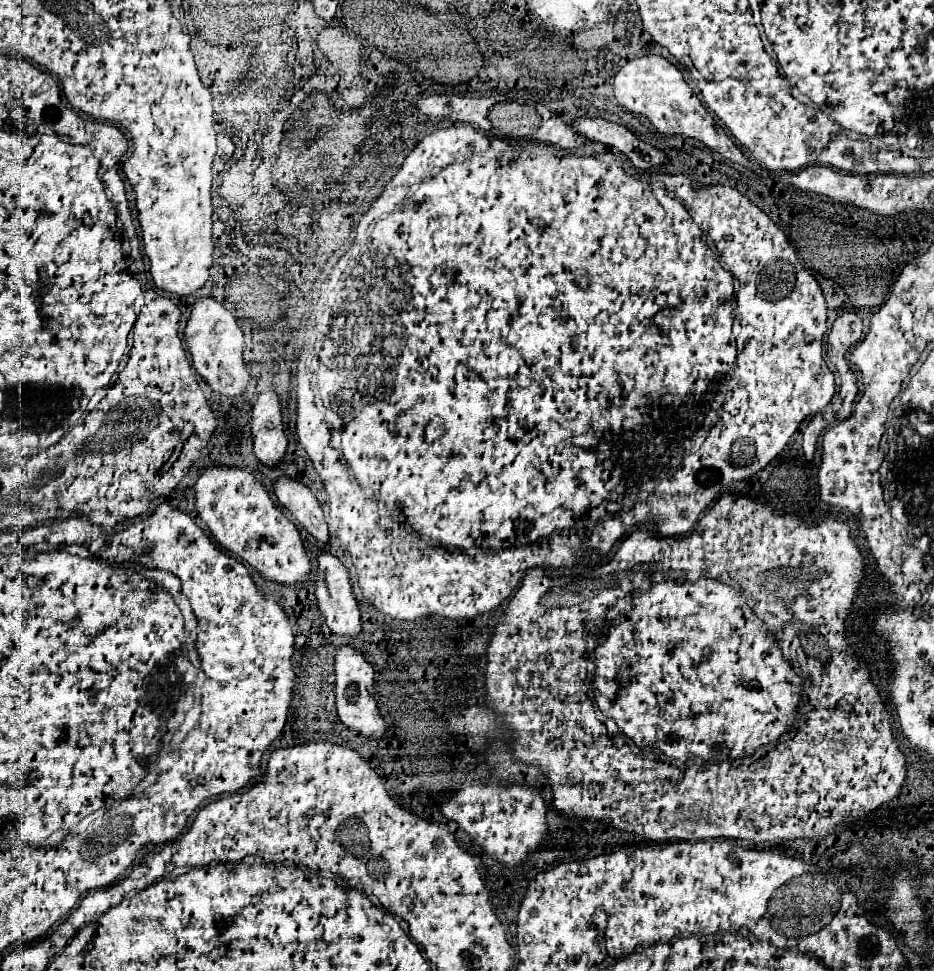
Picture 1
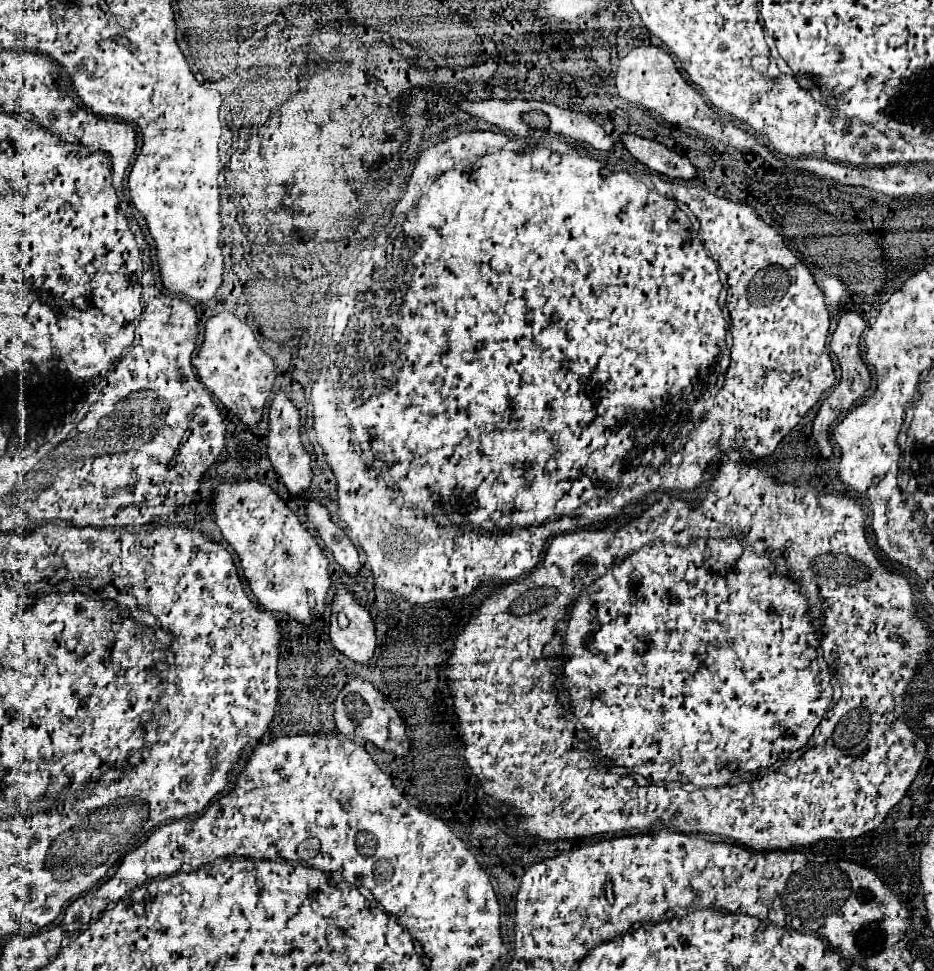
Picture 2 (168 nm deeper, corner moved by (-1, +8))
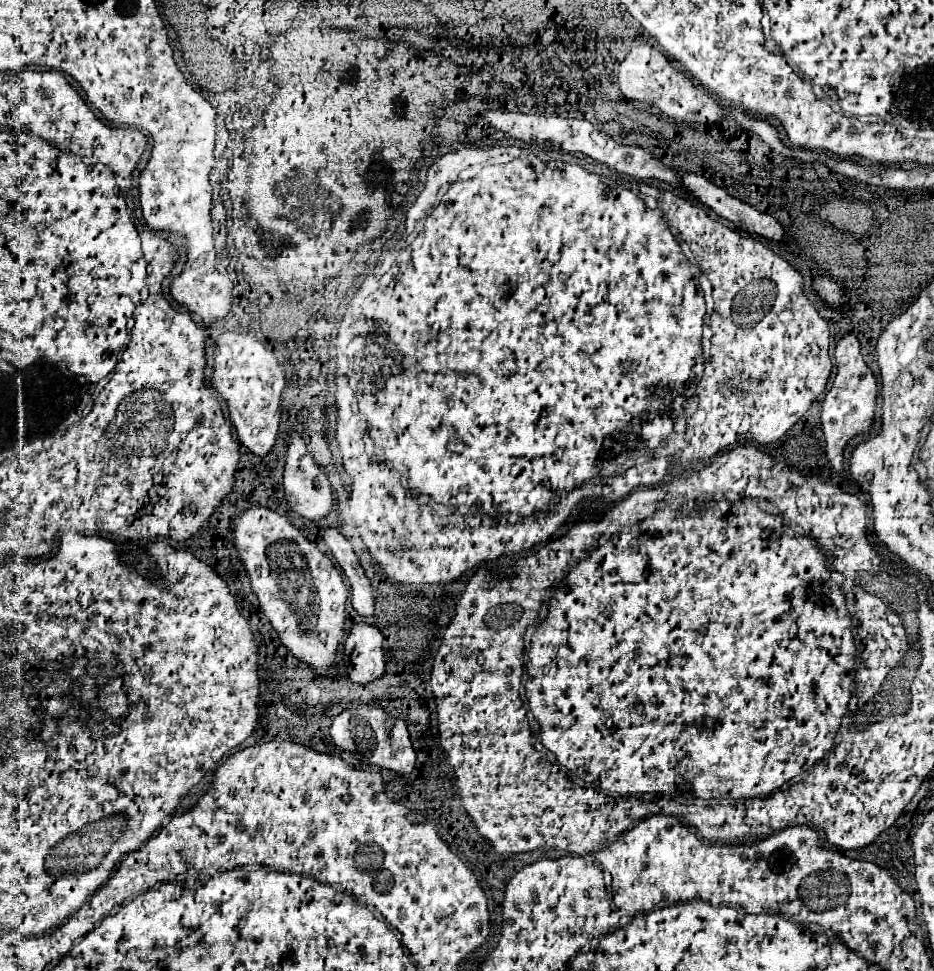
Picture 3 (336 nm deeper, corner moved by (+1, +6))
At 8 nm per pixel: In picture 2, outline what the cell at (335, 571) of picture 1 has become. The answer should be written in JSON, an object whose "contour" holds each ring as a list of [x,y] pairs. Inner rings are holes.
{"contour":[[[338,584],[330,604],[332,644],[354,662],[366,664],[376,648],[374,620],[346,584]]]}

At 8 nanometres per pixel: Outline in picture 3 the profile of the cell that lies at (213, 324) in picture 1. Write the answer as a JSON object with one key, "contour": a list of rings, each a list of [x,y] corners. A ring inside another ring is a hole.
{"contour":[[[224,332],[216,342],[212,384],[228,402],[230,420],[236,428],[238,440],[254,454],[266,456],[278,438],[282,418],[282,388],[286,384],[284,370],[274,354],[250,334]]]}

